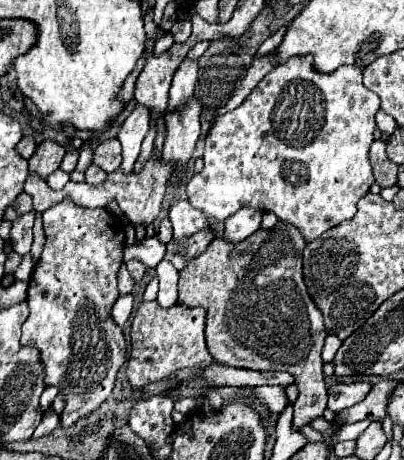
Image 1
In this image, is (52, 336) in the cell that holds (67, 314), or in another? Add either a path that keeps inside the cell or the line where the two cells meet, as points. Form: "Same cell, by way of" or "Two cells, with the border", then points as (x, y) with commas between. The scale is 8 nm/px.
Same cell, by way of (62, 327)

